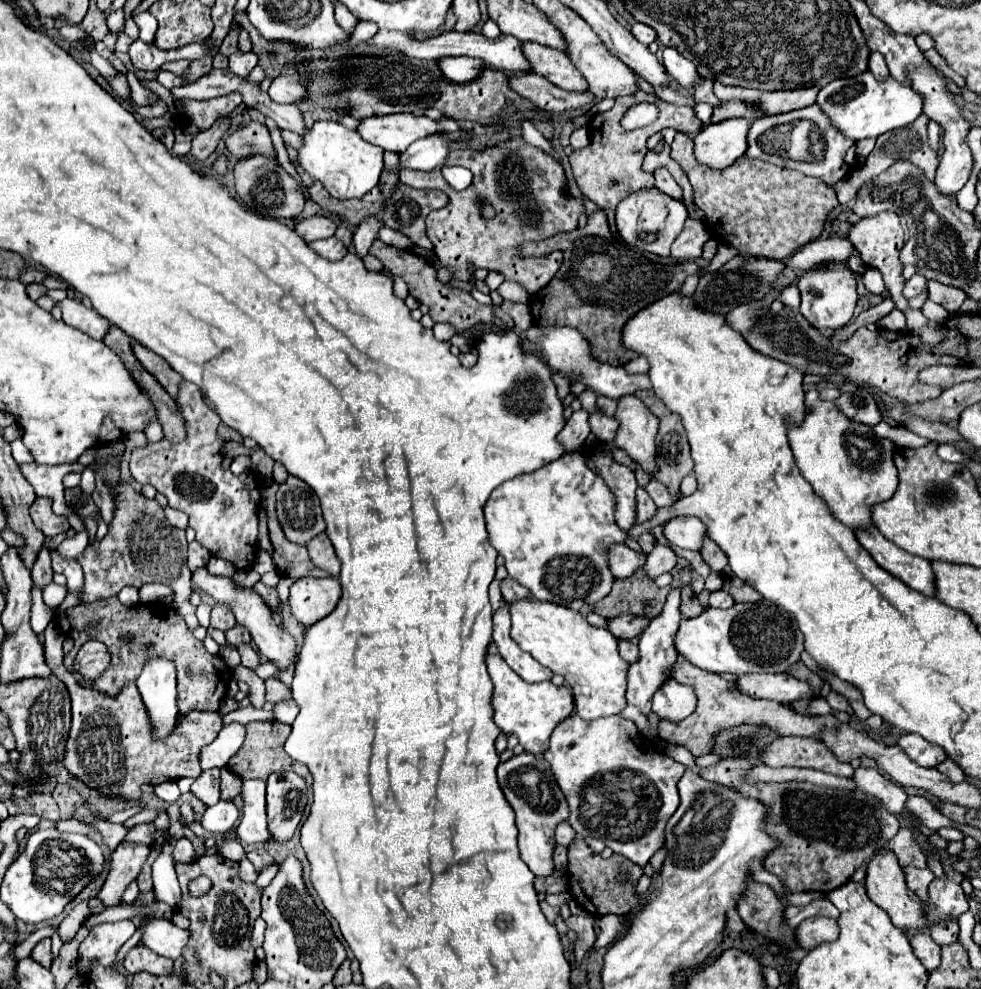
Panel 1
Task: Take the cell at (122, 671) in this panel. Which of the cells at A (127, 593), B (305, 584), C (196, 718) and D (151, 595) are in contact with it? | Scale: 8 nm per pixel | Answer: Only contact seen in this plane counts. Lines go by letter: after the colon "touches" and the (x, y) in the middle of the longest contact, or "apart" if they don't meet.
A: touches (124, 603)
B: apart
C: touches (109, 695)
D: touches (149, 603)

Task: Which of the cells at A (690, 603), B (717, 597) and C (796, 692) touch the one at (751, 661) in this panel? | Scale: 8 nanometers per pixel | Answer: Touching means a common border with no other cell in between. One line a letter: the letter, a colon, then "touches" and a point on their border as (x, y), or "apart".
A: touches (695, 615)
B: touches (722, 608)
C: touches (760, 672)

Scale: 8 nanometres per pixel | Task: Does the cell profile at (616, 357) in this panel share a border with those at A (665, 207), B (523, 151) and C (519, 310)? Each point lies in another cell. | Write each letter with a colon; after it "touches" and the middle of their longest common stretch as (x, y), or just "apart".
A: touches (631, 246)
B: touches (544, 256)
C: touches (530, 314)

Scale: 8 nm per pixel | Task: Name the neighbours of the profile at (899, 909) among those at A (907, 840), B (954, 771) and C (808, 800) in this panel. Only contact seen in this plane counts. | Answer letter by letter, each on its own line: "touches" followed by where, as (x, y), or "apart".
A: touches (895, 855)
B: apart
C: touches (873, 855)

